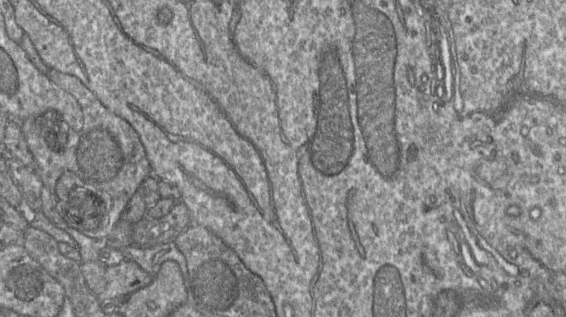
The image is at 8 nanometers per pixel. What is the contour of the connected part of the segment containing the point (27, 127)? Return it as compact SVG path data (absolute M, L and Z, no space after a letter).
M50 69L47 76L61 89L71 94L79 103L83 113L83 125L79 132L67 130L67 141L62 150L54 150L46 140L46 126L35 121L38 116L30 116L20 122L22 134L26 140L29 151L33 156L33 170L41 179L54 199L57 209L59 197L56 193L56 184L66 171L71 171L84 182L81 187L88 191L87 197L90 205L96 206L96 193L99 190L107 192L112 197L112 207L104 220L98 220L98 228L87 229L83 223L73 223L66 220L72 228L94 239L106 239L114 229L116 223L122 218L123 210L133 194L139 189L141 183L150 175L151 166L139 135L132 126L120 116L108 110L97 97L74 75Z

